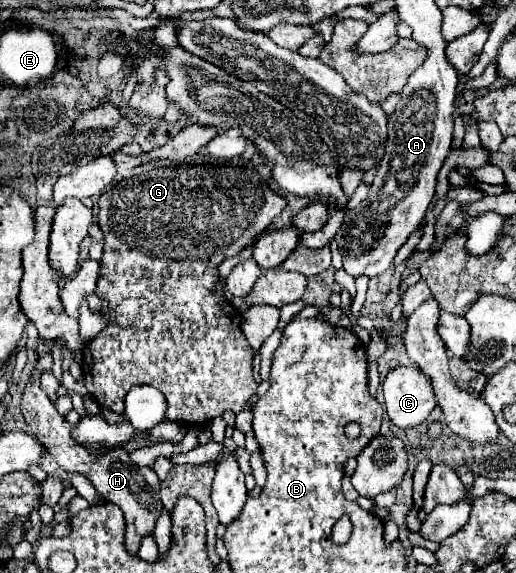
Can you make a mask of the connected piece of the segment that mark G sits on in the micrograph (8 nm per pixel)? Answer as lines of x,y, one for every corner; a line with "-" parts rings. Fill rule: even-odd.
200,150
196,154
192,154
192,158
184,160
184,162
176,162
176,160
154,160
154,162
146,162
142,166
132,168
130,176
122,178
120,182
116,182
108,192
104,192
98,198
98,226
104,234
104,254
100,258
100,278
96,282
96,296
102,300
100,310
96,310
96,314
102,314
108,318
108,326
104,330
100,330
96,334
96,338
92,342
88,342
84,346
84,362
82,362
82,372
84,372
84,386
86,390
94,396
94,400
116,414
124,414
124,396
128,394
128,390
132,386
140,386
140,384
148,384
158,388
164,398
166,398
166,420
172,422
180,422
184,426
202,426
208,424
212,418
222,416
226,410
232,410
234,414
238,414
244,406
246,400
250,400
258,388
258,384
254,382
252,376
252,348
248,344
248,340
242,334
240,328
240,312
228,302
224,300
224,296
216,294
216,284
220,282
218,276
218,264
224,262
226,258
238,256
244,248
252,246
252,242
272,224
272,220
286,208
288,200
280,194
276,194
262,178
260,174
246,166
246,164
236,164
236,162
218,162
206,156
206,150

